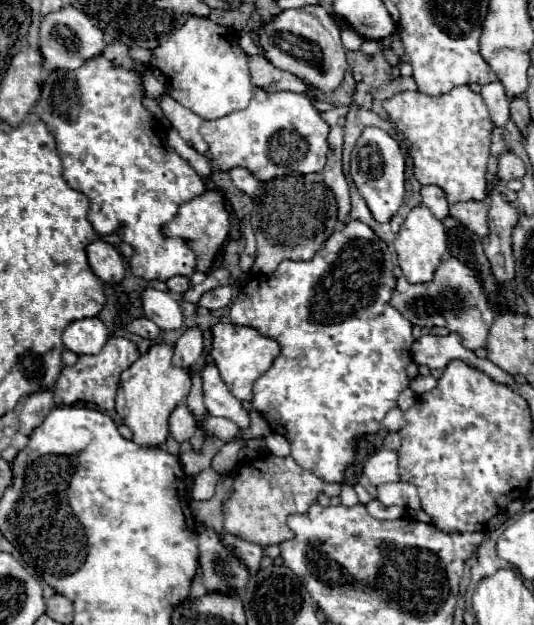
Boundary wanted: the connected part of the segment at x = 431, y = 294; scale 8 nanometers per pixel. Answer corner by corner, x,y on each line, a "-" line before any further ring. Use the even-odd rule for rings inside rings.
456,256
446,258
434,272
434,280
426,284
410,284
404,276
398,278
398,284
392,292
390,304
412,324
420,328
444,326
450,332
462,336
464,346
476,351
486,346
490,326
494,322
494,306
488,300
486,288
476,268
458,260

